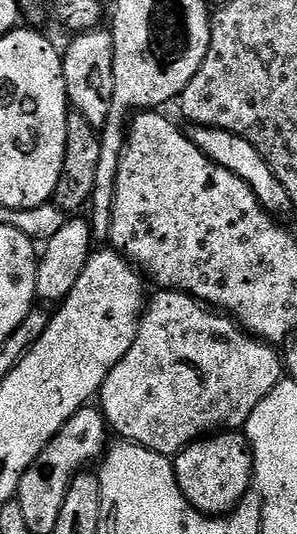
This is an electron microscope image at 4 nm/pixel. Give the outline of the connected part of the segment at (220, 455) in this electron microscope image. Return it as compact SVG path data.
M226 430L197 440L185 451L177 453L173 469L188 507L197 508L207 516L224 516L249 493L249 484L253 480L253 450L249 439L240 431Z

